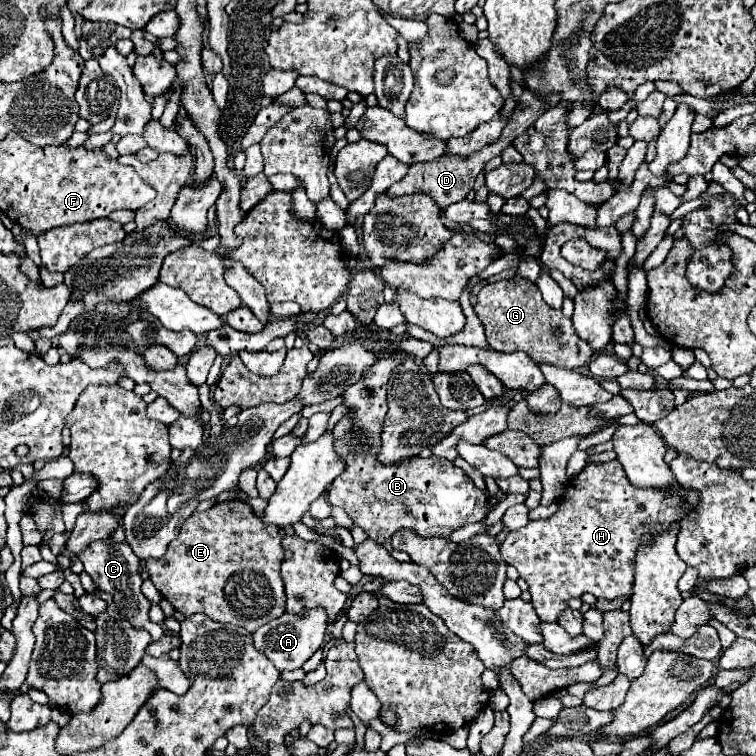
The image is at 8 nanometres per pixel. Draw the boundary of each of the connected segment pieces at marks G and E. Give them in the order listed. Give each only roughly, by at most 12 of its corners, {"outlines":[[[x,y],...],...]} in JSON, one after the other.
{"outlines":[[[523,278],[483,286],[487,344],[579,368],[593,350]],[[227,500],[193,512],[155,588],[253,632],[285,612],[277,526]]]}

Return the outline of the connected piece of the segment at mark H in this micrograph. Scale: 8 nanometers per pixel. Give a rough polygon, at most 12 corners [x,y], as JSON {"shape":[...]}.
{"shape":[[589,462],[501,556],[543,622],[633,588],[645,524],[697,502]]}

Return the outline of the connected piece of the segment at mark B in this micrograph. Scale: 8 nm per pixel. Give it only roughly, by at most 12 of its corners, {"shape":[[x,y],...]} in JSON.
{"shape":[[383,358],[343,392],[345,472],[327,490],[377,544],[487,516],[489,496],[437,456],[381,464]]}

